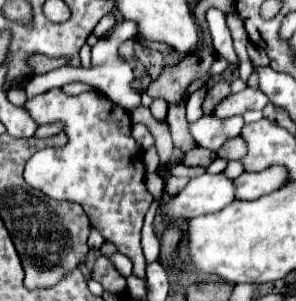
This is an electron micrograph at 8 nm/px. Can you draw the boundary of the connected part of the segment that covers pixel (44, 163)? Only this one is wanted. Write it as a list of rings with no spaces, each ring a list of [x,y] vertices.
[[[53,88],[45,94],[35,96],[33,100],[27,100],[25,108],[31,112],[33,120],[37,124],[51,124],[51,122],[63,122],[65,124],[65,134],[69,136],[69,142],[60,148],[46,148],[37,151],[27,162],[25,166],[25,182],[33,186],[35,190],[47,194],[49,198],[55,200],[71,200],[79,202],[91,224],[99,228],[105,240],[111,240],[117,250],[125,256],[129,256],[133,264],[133,274],[145,280],[145,256],[141,250],[141,228],[145,214],[153,202],[153,196],[145,188],[145,166],[141,168],[141,150],[137,142],[131,138],[131,116],[127,110],[111,102],[109,98],[87,92],[79,96],[67,96],[59,88]]]

